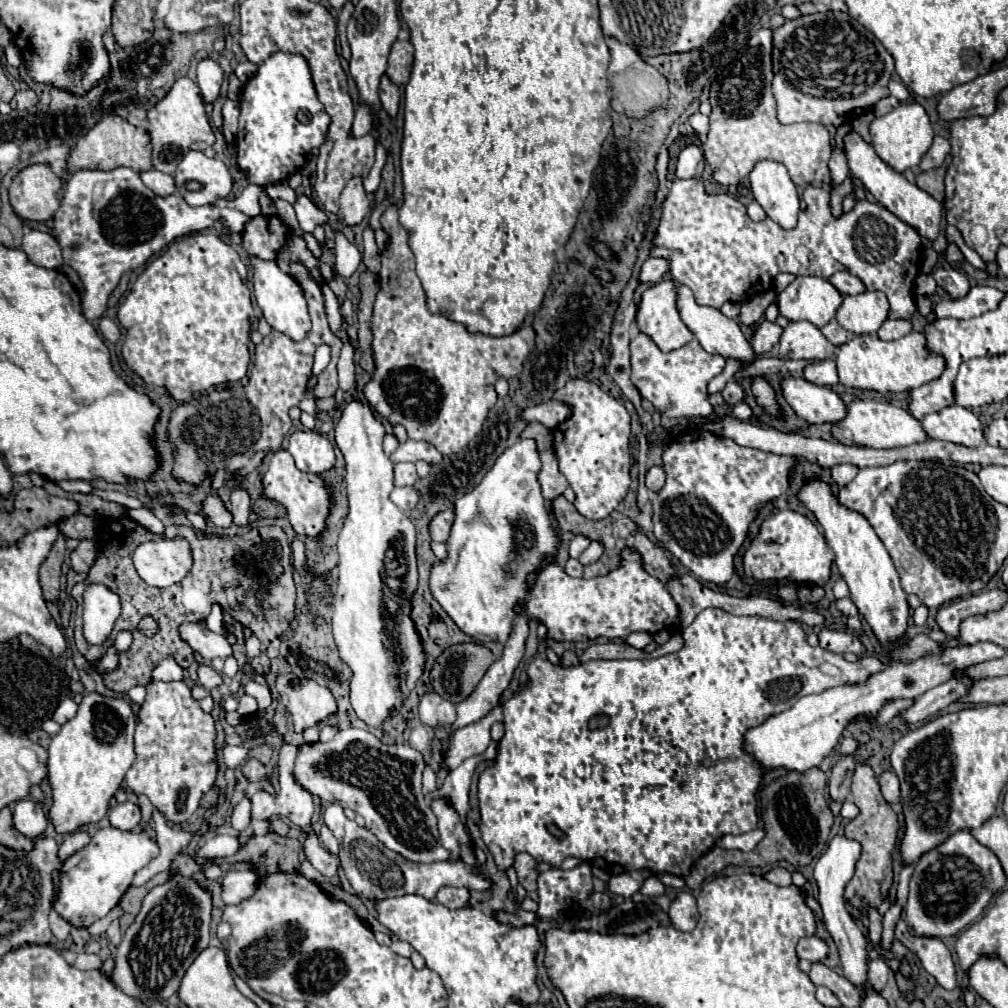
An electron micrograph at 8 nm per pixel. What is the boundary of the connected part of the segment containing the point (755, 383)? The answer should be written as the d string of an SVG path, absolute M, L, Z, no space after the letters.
M760 376L752 378L752 392L754 392L758 404L760 404L766 412L778 414L778 404L776 404L776 398L774 398L774 390L772 390L772 386L770 386L764 378L760 378Z

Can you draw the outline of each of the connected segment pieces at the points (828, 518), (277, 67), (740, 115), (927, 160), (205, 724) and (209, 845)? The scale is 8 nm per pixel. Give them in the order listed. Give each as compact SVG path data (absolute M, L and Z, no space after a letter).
M822 480L808 482L800 490L798 498L808 510L814 512L818 524L824 528L824 538L836 554L834 562L838 566L838 572L842 574L844 582L850 588L850 598L854 600L860 616L870 624L876 640L882 646L890 646L896 640L900 640L908 630L910 616L906 592L900 586L900 576L892 564L888 550L876 536L870 522L862 514L844 508L830 492L830 486L824 484Z
M274 52L260 68L258 72L246 82L244 86L244 94L242 94L242 100L240 100L240 124L238 124L238 146L236 146L236 152L238 152L238 166L240 170L246 174L246 180L252 182L252 184L258 184L258 186L266 186L270 182L280 182L284 178L288 178L290 174L294 174L306 160L306 156L314 150L314 148L320 148L324 142L326 142L326 132L328 132L328 126L330 126L330 118L328 118L328 112L324 110L322 102L318 100L316 96L316 88L314 88L314 82L312 82L312 74L310 74L310 66L306 62L306 58L302 54L288 54L288 52Z
M760 28L748 44L722 70L710 86L710 132L702 144L704 158L718 184L730 186L746 178L756 162L774 160L786 166L792 182L830 184L828 160L832 156L830 134L822 124L800 122L784 126L776 118L776 100L772 96L772 30Z
M934 136L932 146L928 148L928 152L924 154L924 158L920 162L920 170L932 170L932 168L942 166L948 152L950 152L950 142L942 136Z
M152 680L146 686L148 694L140 706L138 726L136 726L136 762L126 774L126 784L134 794L146 794L154 808L164 814L168 822L182 824L186 816L192 816L200 804L204 792L214 786L218 764L216 764L216 728L210 714L204 714L200 704L192 698L190 688L180 682L156 682Z
M214 836L202 848L196 850L194 860L196 860L196 864L204 866L204 864L208 864L208 860L212 862L216 858L232 856L238 848L240 848L240 844L238 844L238 840L234 836Z

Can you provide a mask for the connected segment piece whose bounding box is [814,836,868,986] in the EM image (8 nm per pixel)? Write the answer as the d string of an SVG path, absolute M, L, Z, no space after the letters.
M834 836L826 848L826 852L816 860L814 864L814 880L818 884L818 902L824 912L824 924L830 936L836 942L842 966L844 966L844 976L856 984L862 986L866 982L866 968L868 968L868 956L866 956L866 938L856 926L856 922L850 918L844 902L844 888L852 880L852 874L856 870L856 862L860 858L862 846L856 840L850 840L846 836Z

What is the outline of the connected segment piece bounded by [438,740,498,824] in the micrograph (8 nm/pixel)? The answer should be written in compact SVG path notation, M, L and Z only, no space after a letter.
M491 741L487 750L478 756L472 756L468 760L464 760L458 768L454 768L452 772L448 772L442 788L440 788L440 796L448 796L452 800L454 810L458 812L458 816L462 818L462 822L466 824L466 814L468 814L468 792L470 792L470 782L472 782L472 774L476 770L476 766L484 760L494 760L497 756L498 742Z

